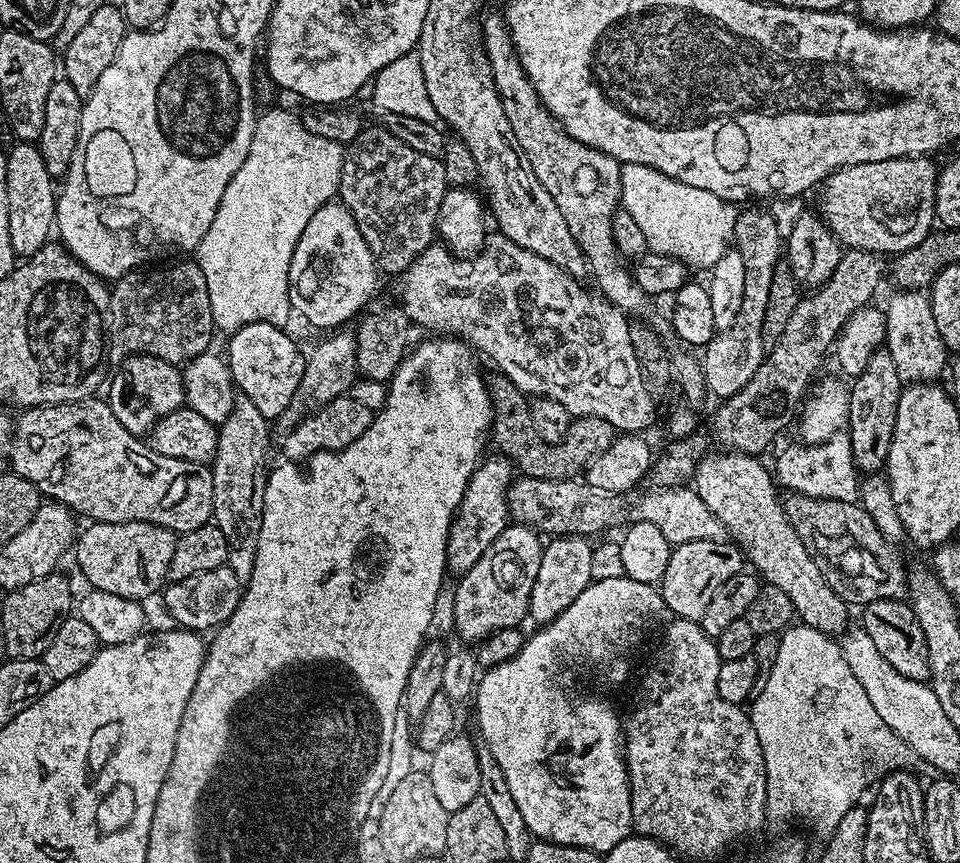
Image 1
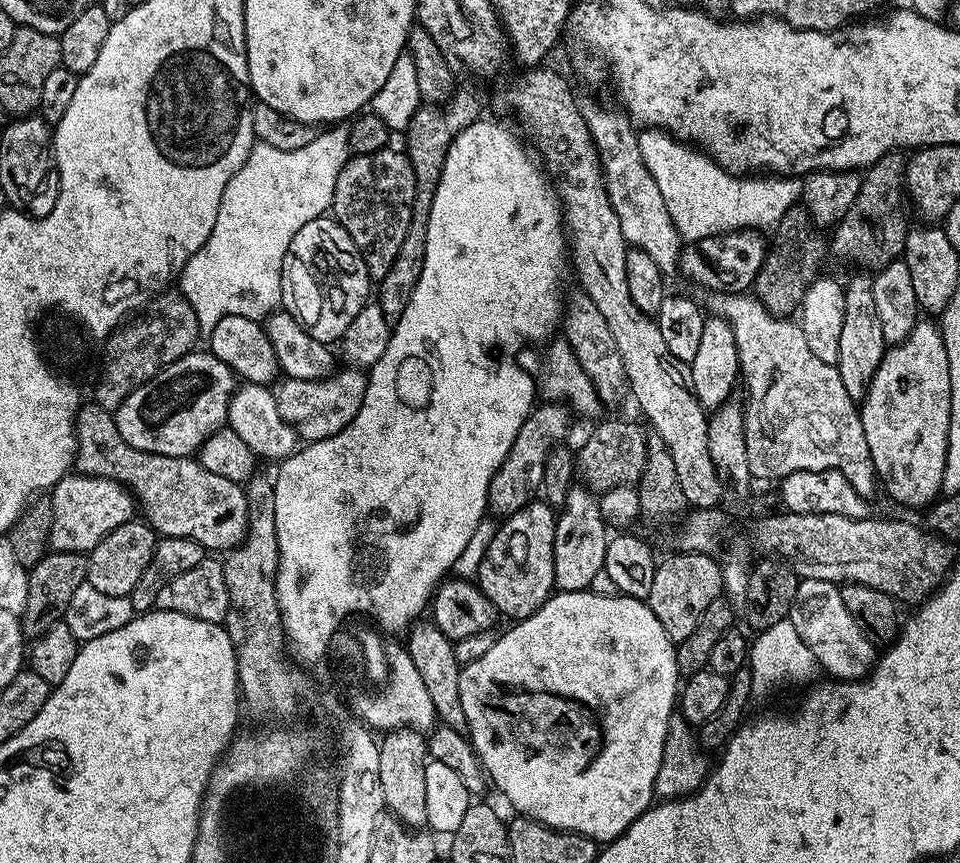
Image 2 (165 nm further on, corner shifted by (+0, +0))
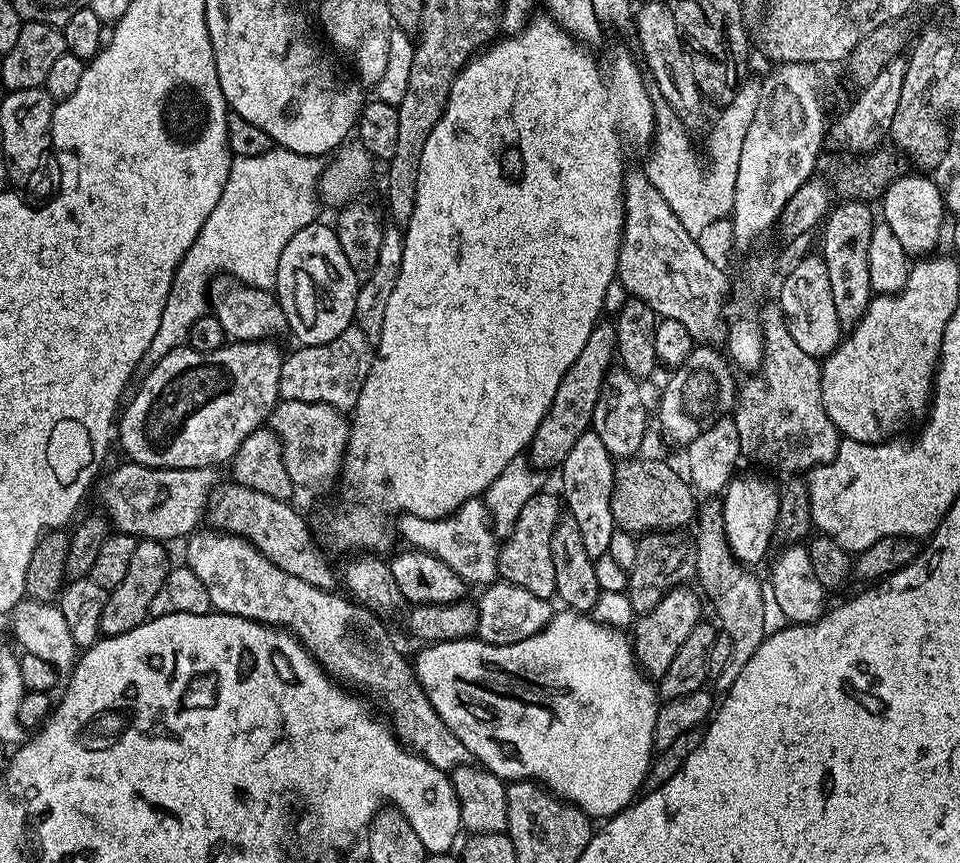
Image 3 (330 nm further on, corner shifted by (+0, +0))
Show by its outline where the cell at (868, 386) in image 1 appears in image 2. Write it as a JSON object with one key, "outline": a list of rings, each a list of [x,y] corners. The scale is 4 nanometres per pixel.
{"outline":[[[860,270],[843,285],[844,314],[842,316],[842,334],[838,346],[838,358],[835,366],[842,378],[842,386],[846,386],[846,394],[854,401],[863,401],[868,393],[870,382],[878,370],[886,351],[886,341],[882,334],[882,322],[878,318],[878,306],[874,302],[872,276]]]}

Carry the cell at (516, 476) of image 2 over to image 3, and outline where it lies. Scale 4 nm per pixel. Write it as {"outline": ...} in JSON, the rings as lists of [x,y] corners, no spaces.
{"outline":[[[604,318],[593,326],[586,346],[582,346],[582,354],[574,358],[574,366],[566,370],[562,382],[558,385],[558,394],[554,394],[554,402],[546,418],[542,418],[542,422],[538,422],[538,430],[534,430],[534,438],[526,449],[527,459],[533,468],[559,469],[566,454],[570,454],[574,442],[578,442],[582,434],[590,431],[594,406],[598,406],[598,394],[602,394],[604,379],[616,359],[616,325],[611,319]]]}

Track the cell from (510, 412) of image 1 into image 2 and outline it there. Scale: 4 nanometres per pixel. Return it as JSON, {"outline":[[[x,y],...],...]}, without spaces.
{"outline":[[[604,420],[575,453],[579,479],[589,492],[603,494],[623,484],[635,485],[646,466],[648,436],[632,420]]]}

